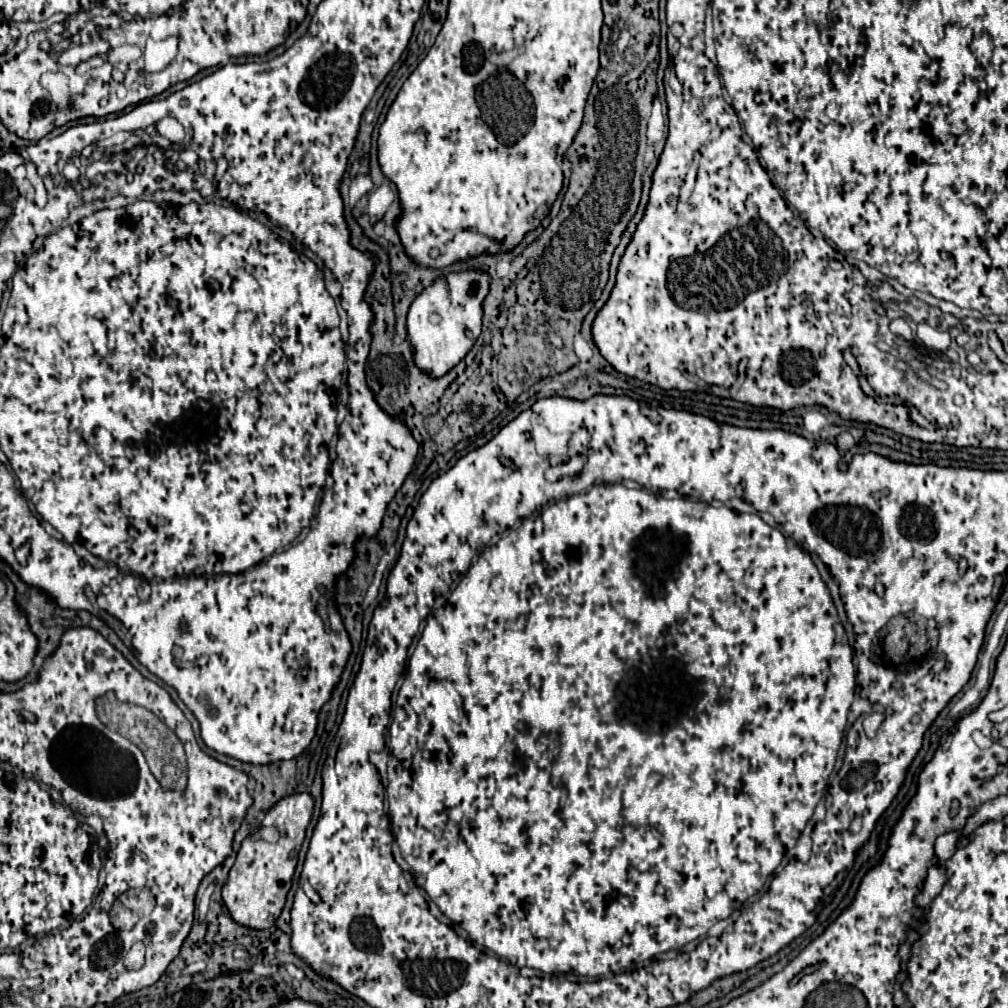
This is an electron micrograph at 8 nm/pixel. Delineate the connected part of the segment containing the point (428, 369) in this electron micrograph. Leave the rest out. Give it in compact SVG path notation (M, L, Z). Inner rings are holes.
M470 270L470 272L452 272L446 278L438 278L432 286L428 286L410 306L408 312L408 320L406 320L406 328L408 328L408 342L412 344L412 352L414 352L414 362L420 370L424 370L424 374L428 374L430 378L440 378L444 376L448 370L452 370L472 348L472 344L476 342L476 338L480 336L480 328L482 328L482 300L488 294L488 286L490 286L490 278L486 272L482 270ZM466 330L472 332L472 336L466 336Z

